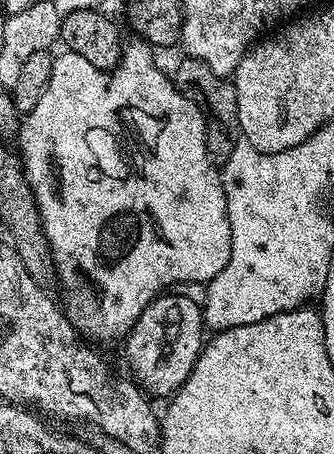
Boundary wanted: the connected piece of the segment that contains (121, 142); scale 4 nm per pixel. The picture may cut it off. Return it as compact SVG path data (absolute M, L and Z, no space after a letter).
M133 39L133 42L126 44L121 51L121 62L112 72L100 69L99 67L91 67L91 63L87 63L87 59L83 59L79 55L68 51L62 52L60 55L54 56L53 66L51 67L51 83L47 83L47 91L43 91L43 99L39 99L39 103L35 103L35 107L29 113L24 114L23 120L20 122L17 131L17 148L21 151L21 162L25 168L27 175L27 183L31 187L31 191L35 195L35 203L41 209L41 222L43 223L43 231L49 240L49 250L53 253L53 262L57 265L56 280L61 281L61 289L65 292L65 301L63 300L63 312L69 318L73 328L77 330L82 338L90 339L94 337L97 341L117 341L128 338L129 332L135 327L135 323L139 319L141 312L153 304L153 300L158 295L164 294L172 285L183 285L186 281L202 281L208 283L215 279L215 275L219 275L219 271L223 271L223 267L227 267L227 259L231 259L231 223L227 215L227 199L223 195L223 183L221 182L221 174L218 166L209 158L207 151L207 139L205 138L205 117L201 113L201 108L197 106L197 102L192 97L184 97L175 86L173 86L173 78L168 72L165 73L157 66L157 61L153 58L154 50L146 45L140 39Z

